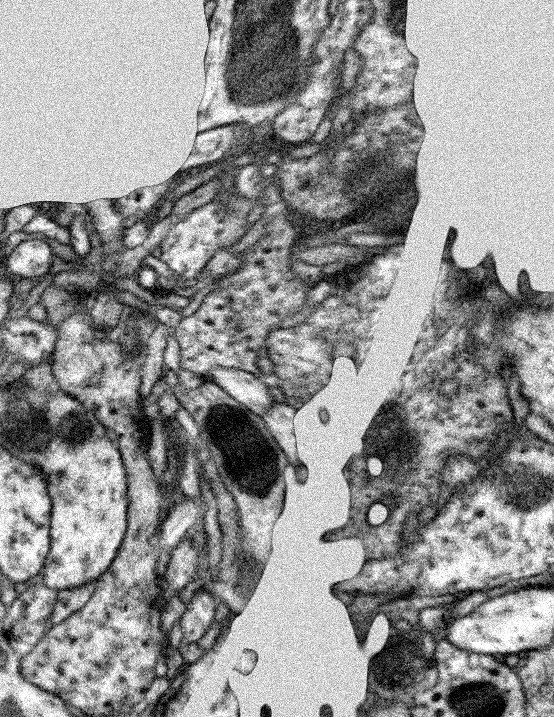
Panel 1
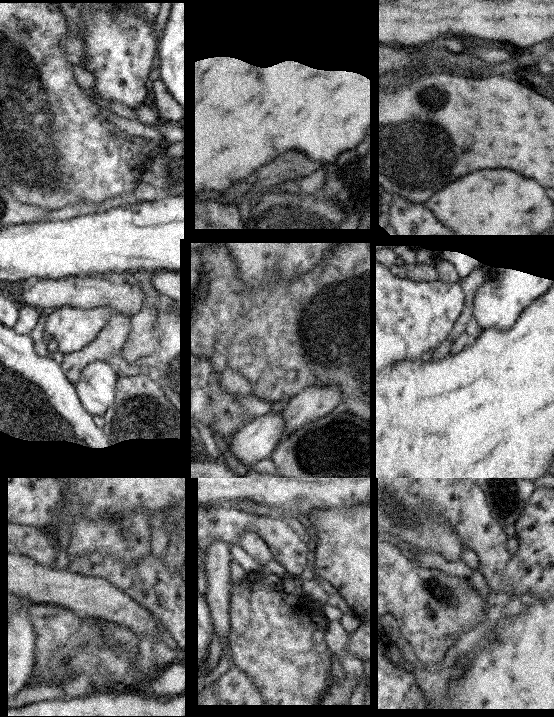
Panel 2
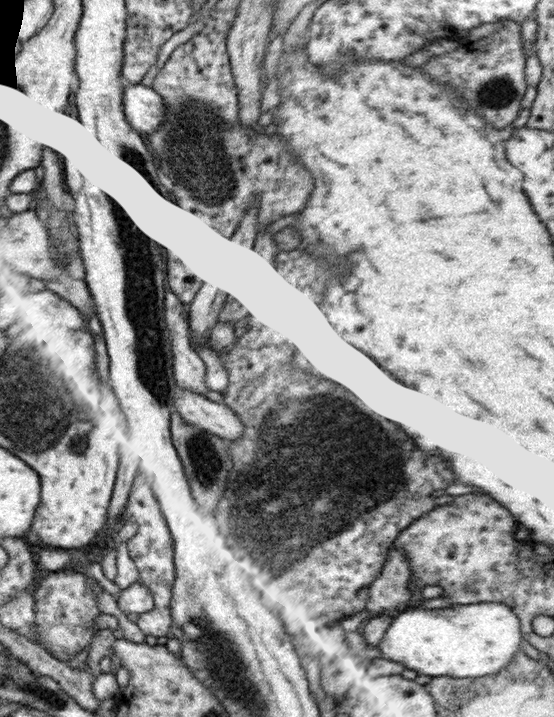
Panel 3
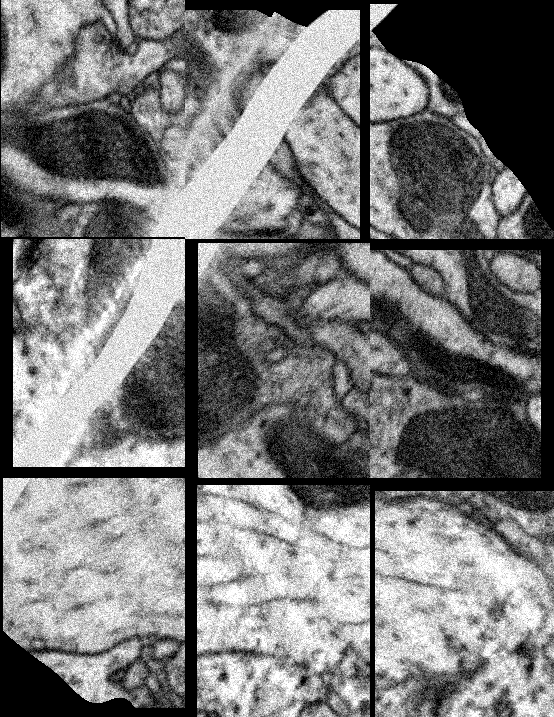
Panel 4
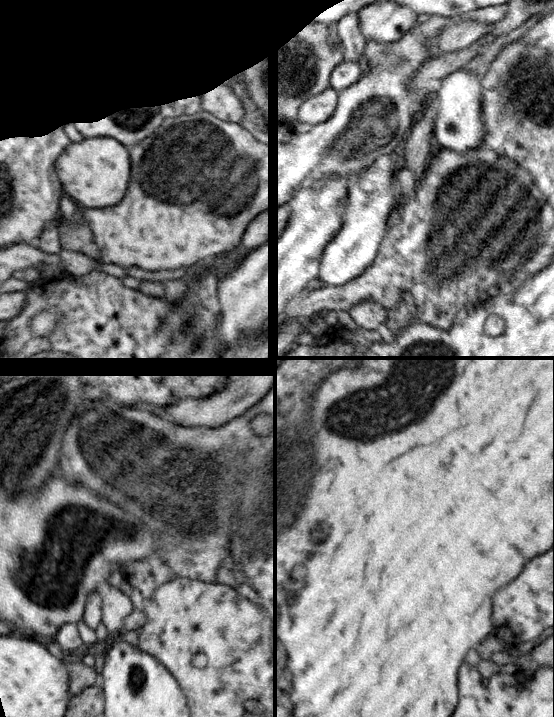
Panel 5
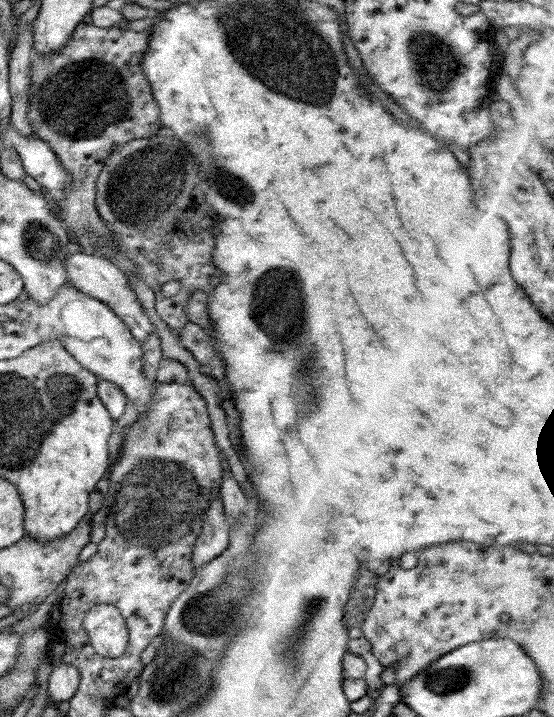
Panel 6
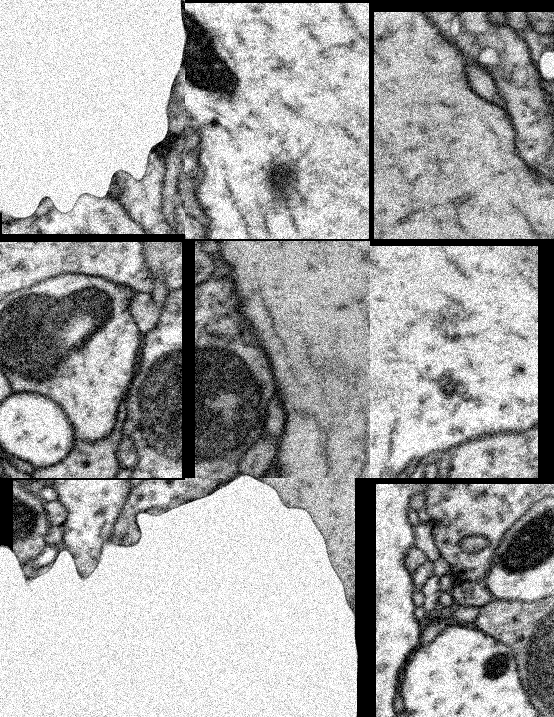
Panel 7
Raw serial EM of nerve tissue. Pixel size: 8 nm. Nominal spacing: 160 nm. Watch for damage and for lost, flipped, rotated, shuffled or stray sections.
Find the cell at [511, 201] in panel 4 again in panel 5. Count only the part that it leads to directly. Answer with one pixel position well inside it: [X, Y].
[220, 100]

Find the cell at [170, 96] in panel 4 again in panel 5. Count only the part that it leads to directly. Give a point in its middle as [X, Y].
[6, 306]

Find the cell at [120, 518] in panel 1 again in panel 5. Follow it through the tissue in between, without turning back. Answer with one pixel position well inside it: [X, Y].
[197, 181]

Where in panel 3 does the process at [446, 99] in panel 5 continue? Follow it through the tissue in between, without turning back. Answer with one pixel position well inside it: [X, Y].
[144, 107]

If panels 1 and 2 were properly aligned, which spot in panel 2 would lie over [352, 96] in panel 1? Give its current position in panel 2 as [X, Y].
[416, 670]

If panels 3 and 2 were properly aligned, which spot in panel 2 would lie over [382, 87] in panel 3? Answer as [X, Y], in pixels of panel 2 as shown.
[431, 694]

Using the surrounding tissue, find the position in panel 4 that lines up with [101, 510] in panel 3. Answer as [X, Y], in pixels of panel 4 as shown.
[295, 164]

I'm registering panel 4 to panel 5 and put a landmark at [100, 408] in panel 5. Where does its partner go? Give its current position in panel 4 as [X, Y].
[144, 203]

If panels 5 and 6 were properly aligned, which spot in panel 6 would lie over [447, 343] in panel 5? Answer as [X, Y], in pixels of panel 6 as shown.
[265, 277]

